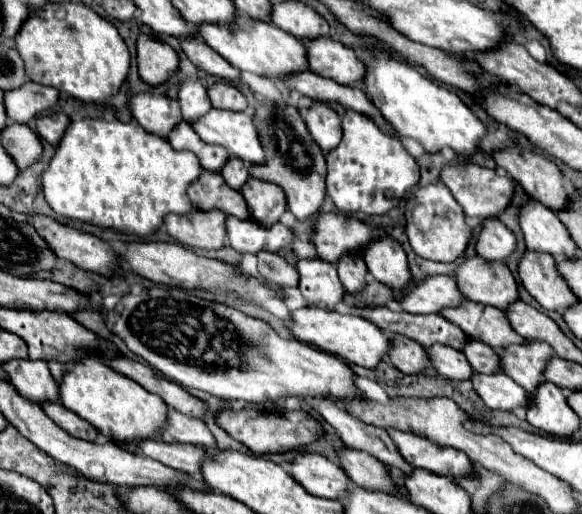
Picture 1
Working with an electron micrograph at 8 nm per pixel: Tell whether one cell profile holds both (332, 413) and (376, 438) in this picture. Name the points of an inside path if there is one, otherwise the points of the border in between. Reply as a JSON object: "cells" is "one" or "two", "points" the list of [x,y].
{"cells":"one","points":[[355,428],[368,440]]}

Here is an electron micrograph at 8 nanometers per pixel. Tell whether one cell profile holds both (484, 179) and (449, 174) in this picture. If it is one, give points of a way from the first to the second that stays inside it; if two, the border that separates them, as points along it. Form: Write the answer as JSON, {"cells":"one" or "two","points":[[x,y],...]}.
{"cells":"one","points":[[476,180]]}

